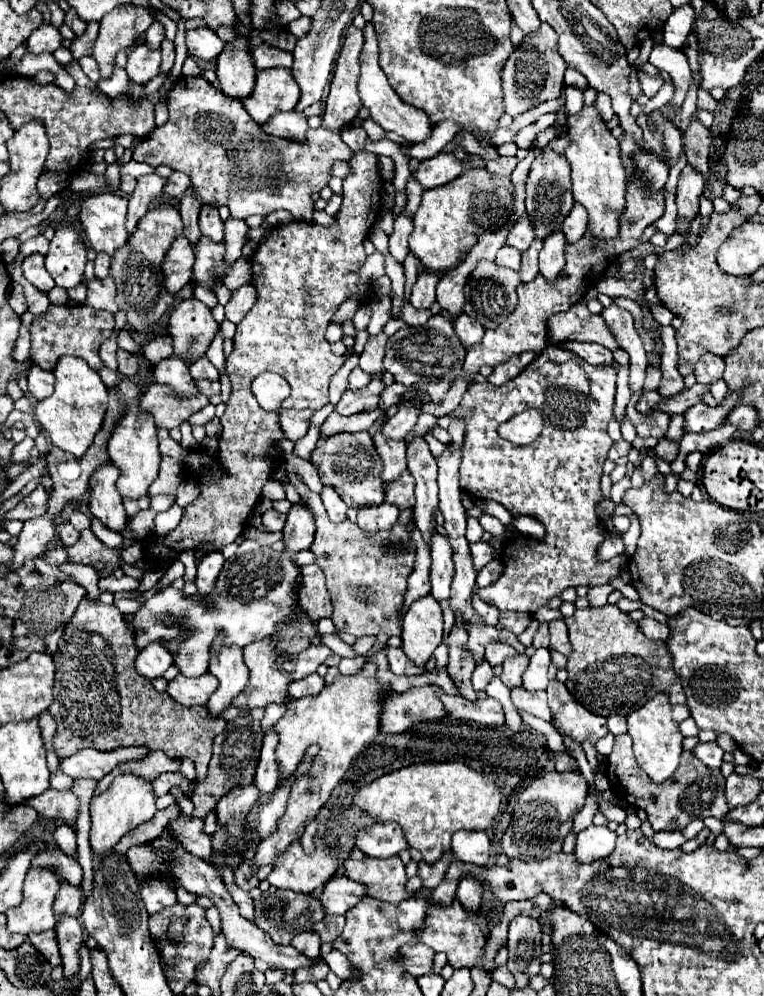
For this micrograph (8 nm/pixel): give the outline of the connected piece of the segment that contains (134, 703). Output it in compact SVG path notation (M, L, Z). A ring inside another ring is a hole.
M84 597L66 625L60 639L58 651L52 655L56 665L56 685L54 701L48 707L54 721L58 723L54 733L54 753L64 759L80 749L92 747L100 751L120 749L120 747L148 747L150 751L164 751L172 759L192 759L196 763L196 781L206 777L206 769L212 757L212 741L224 731L224 719L210 719L206 707L182 707L168 693L158 693L148 679L138 675L134 661L138 651L134 651L134 633L126 623L126 617L118 607L104 605L98 599Z

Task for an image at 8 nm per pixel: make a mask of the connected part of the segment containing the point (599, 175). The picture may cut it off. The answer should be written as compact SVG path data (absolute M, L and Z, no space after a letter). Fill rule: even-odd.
M584 107L580 115L568 115L568 135L560 135L558 139L550 141L550 149L558 155L566 155L572 167L572 195L574 201L582 203L588 211L588 233L594 241L612 241L620 233L620 217L626 211L626 173L622 171L622 161L618 155L618 139L612 137L608 129L618 126L619 120L613 116L606 125L598 115L596 107ZM568 147L568 149L566 149ZM566 149L566 153L564 153Z

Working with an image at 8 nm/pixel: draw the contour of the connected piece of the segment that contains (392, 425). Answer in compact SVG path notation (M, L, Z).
M402 403L398 405L398 413L394 417L388 419L388 423L382 427L382 433L386 439L406 439L406 435L414 429L416 421L418 421L420 411L416 407L412 407L410 403Z

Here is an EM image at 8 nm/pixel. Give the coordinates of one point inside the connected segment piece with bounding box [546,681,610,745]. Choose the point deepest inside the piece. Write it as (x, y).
(570, 718)

